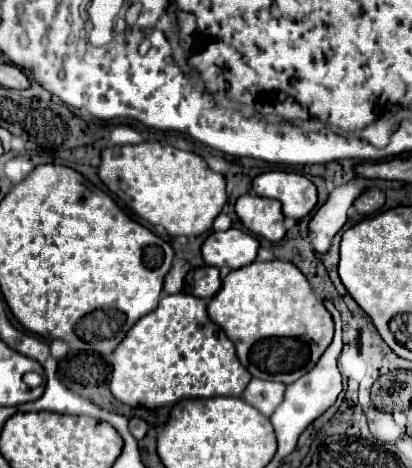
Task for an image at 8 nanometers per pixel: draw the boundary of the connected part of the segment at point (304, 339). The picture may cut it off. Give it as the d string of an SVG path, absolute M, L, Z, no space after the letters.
M267 261L251 263L239 271L231 271L223 279L219 295L209 301L209 317L225 331L225 335L235 343L239 361L257 379L271 379L279 383L295 383L299 377L309 373L319 357L325 353L333 339L333 317L325 305L315 297L305 275L289 261Z

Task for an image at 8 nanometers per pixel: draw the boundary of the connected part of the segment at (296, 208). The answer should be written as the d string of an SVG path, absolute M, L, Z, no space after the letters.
M267 171L253 179L255 193L277 199L283 205L283 215L287 219L301 221L307 217L315 203L317 203L317 191L315 185L299 175L299 173L287 173L287 171Z

